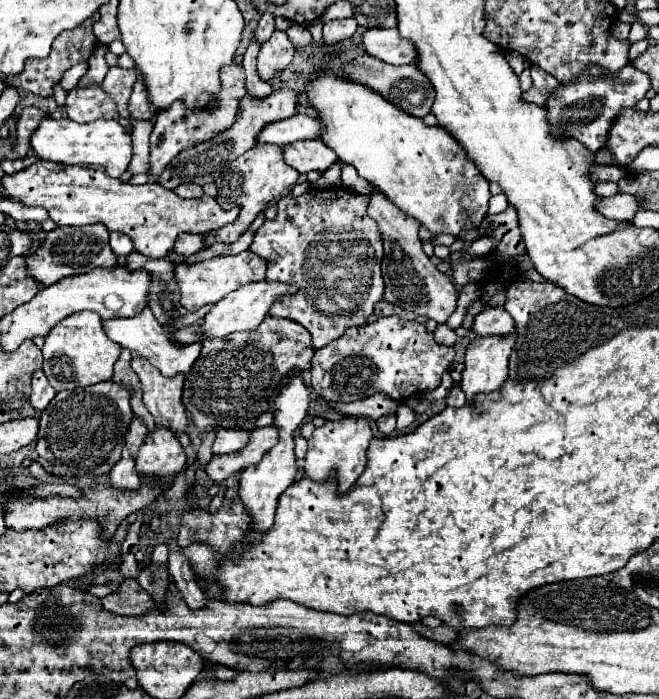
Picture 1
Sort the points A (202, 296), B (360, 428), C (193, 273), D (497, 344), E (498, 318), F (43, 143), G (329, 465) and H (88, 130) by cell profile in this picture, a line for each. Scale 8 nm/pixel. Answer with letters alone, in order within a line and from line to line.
A C
B G
D
E
F H

